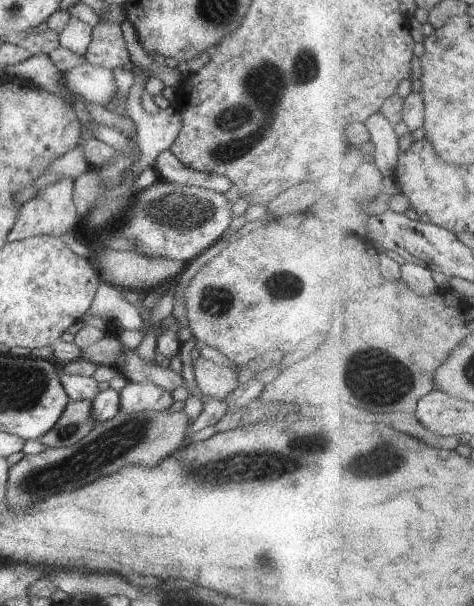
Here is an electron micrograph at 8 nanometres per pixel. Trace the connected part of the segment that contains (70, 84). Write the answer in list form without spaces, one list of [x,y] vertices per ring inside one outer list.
[[[87,62],[63,73],[63,79],[66,90],[85,104],[103,107],[116,92],[111,70],[91,66]]]

